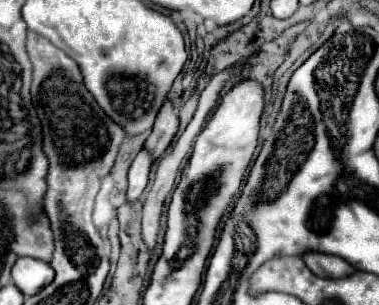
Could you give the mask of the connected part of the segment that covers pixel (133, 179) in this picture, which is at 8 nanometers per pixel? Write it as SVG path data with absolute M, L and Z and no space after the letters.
M142 149L136 155L136 159L128 171L128 201L136 201L142 195L142 191L146 189L152 163L154 163L154 157L148 149Z

